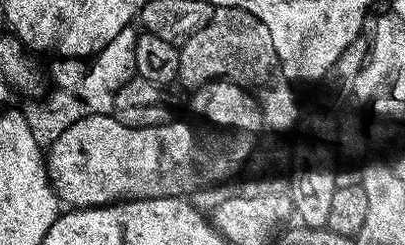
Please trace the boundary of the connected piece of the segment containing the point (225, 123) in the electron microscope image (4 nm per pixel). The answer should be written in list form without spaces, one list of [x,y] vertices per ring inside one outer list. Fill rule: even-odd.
[[[228,79],[210,81],[204,87],[196,88],[193,95],[193,112],[189,119],[174,118],[171,123],[155,125],[154,127],[128,127],[123,125],[114,115],[92,115],[83,117],[83,121],[75,121],[71,129],[63,129],[59,137],[47,149],[47,170],[49,181],[54,191],[57,192],[58,200],[62,204],[68,205],[73,209],[82,207],[107,207],[114,203],[123,203],[127,199],[171,199],[174,197],[185,197],[194,191],[200,191],[206,187],[214,186],[218,183],[226,182],[237,170],[246,166],[247,160],[252,156],[258,146],[259,138],[257,134],[263,131],[263,120],[261,118],[261,108],[258,107],[256,98],[246,88],[239,83],[231,83]]]

